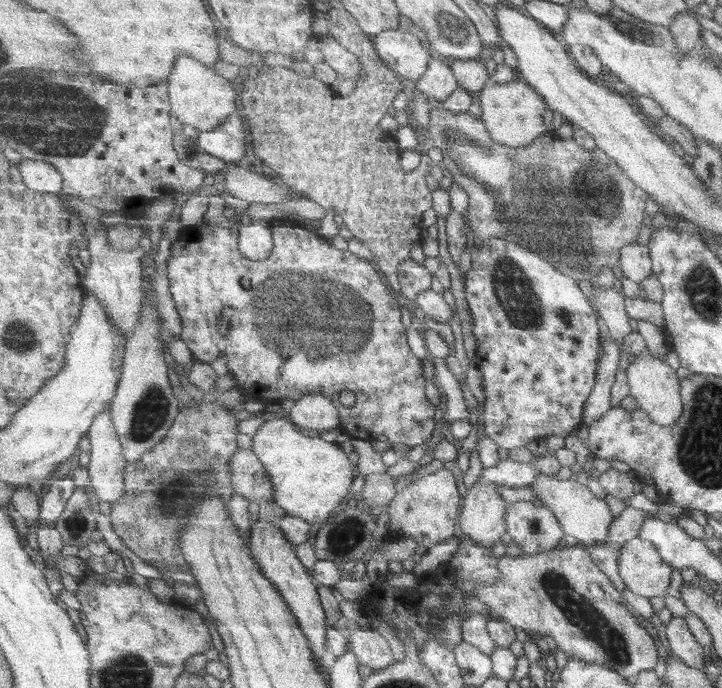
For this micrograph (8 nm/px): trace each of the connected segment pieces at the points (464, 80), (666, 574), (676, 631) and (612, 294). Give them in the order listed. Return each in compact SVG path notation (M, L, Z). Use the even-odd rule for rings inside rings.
M450 59L449 65L453 67L454 75L461 87L478 95L492 82L492 75L485 68L485 62L477 59L461 60Z
M637 537L624 544L620 551L619 568L620 575L626 585L635 594L647 598L653 598L653 596L665 597L667 595L669 584L672 581L671 571L673 567L670 563L664 561L658 547L647 539Z
M672 618L665 627L666 639L672 652L689 666L702 669L705 666L703 647L697 644L684 618Z
M595 286L596 301L592 302L599 318L608 326L609 334L615 343L623 345L625 336L632 334L631 317L626 309L626 297L615 288L600 288Z

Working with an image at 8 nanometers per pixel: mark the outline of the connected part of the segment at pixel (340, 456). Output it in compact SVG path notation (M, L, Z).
M279 413L277 418L263 422L252 440L252 449L271 476L275 503L285 514L319 525L327 522L335 508L352 492L357 471L349 460L349 454L337 443L302 431L287 414Z

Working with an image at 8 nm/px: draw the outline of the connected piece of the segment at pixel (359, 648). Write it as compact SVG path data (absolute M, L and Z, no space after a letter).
M349 624L345 634L360 664L369 666L373 670L383 670L394 663L389 642L374 629L362 630Z

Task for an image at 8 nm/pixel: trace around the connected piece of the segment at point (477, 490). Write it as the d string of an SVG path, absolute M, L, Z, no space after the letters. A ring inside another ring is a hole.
M478 480L463 499L458 528L479 546L491 549L508 534L508 503L494 484Z

